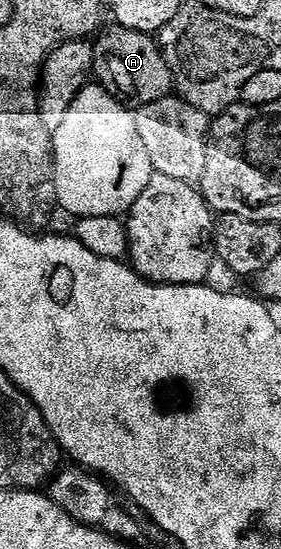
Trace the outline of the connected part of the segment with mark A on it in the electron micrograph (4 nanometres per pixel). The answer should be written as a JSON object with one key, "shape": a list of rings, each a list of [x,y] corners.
{"shape":[[[112,24],[94,38],[93,48],[95,54],[91,68],[94,80],[100,86],[110,86],[109,83],[112,81],[120,89],[118,92],[128,102],[135,101],[136,106],[157,103],[161,99],[172,96],[173,74],[167,66],[167,60],[163,57],[158,40],[152,34]]]}

